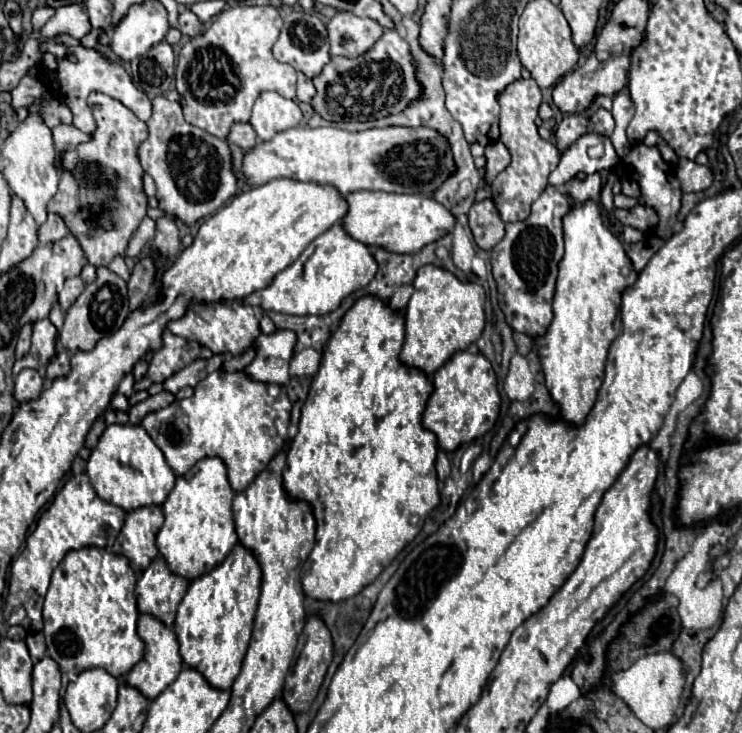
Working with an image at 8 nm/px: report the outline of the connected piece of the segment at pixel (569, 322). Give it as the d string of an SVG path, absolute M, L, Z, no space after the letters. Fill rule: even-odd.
M595 202L573 208L563 218L563 232L565 256L559 262L559 278L553 300L555 318L545 336L535 338L535 344L539 348L547 390L559 404L561 418L571 426L581 426L591 412L597 390L603 382L609 346L623 328L619 314L621 294L627 286L635 284L637 272L623 252L621 242L603 224Z

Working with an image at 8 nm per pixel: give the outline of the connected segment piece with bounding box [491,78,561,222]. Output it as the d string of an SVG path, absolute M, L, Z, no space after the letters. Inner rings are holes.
M533 78L529 80L517 80L505 88L505 92L499 96L501 104L501 142L511 152L511 164L497 174L497 178L491 182L493 188L493 200L497 204L497 210L503 218L503 222L517 222L525 220L529 216L531 204L541 196L541 192L547 186L549 172L555 170L559 164L559 150L555 144L543 140L537 132L537 112L541 106L541 90Z

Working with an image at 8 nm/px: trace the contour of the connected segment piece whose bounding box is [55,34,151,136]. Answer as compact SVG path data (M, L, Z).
M57 34L55 42L65 44L73 54L75 54L75 62L69 58L59 58L59 66L55 70L55 84L57 84L57 92L61 92L61 98L65 100L65 104L71 108L73 112L73 126L77 126L79 130L83 130L85 134L93 134L95 132L95 118L87 106L87 96L95 90L95 92L103 92L109 94L111 98L123 102L125 106L131 106L131 110L135 112L135 116L143 122L147 122L151 118L151 100L147 98L147 94L143 94L143 90L139 90L133 82L131 76L125 72L125 68L107 58L103 52L95 50L95 48L85 48L79 40L71 38L69 34Z

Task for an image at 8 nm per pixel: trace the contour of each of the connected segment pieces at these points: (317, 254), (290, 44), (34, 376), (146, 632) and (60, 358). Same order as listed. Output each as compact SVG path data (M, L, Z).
M337 222L327 232L323 232L313 242L313 254L301 256L295 264L275 276L273 284L255 294L247 296L243 302L249 306L261 306L263 310L275 310L283 314L327 314L333 312L345 296L367 286L377 272L377 262L363 242L351 238L343 224Z
M291 12L289 16L285 16L281 36L273 46L273 56L279 62L293 66L297 72L303 72L309 78L315 78L317 74L321 74L323 66L331 60L329 42L327 42L327 28L325 28L323 20L317 18L315 14L307 14L307 12Z
M21 370L15 378L15 400L29 402L31 398L39 398L43 392L43 378L37 370Z
M141 614L137 620L137 634L141 636L141 640L145 642L145 656L143 660L129 672L127 676L127 684L135 686L137 690L141 690L147 698L155 698L159 696L181 672L183 668L183 658L179 654L179 640L175 636L175 632L171 628L167 628L159 618L151 616L151 614Z
M59 350L59 354L49 360L45 378L55 380L55 378L67 376L69 372L71 372L71 354L69 354L69 350Z

